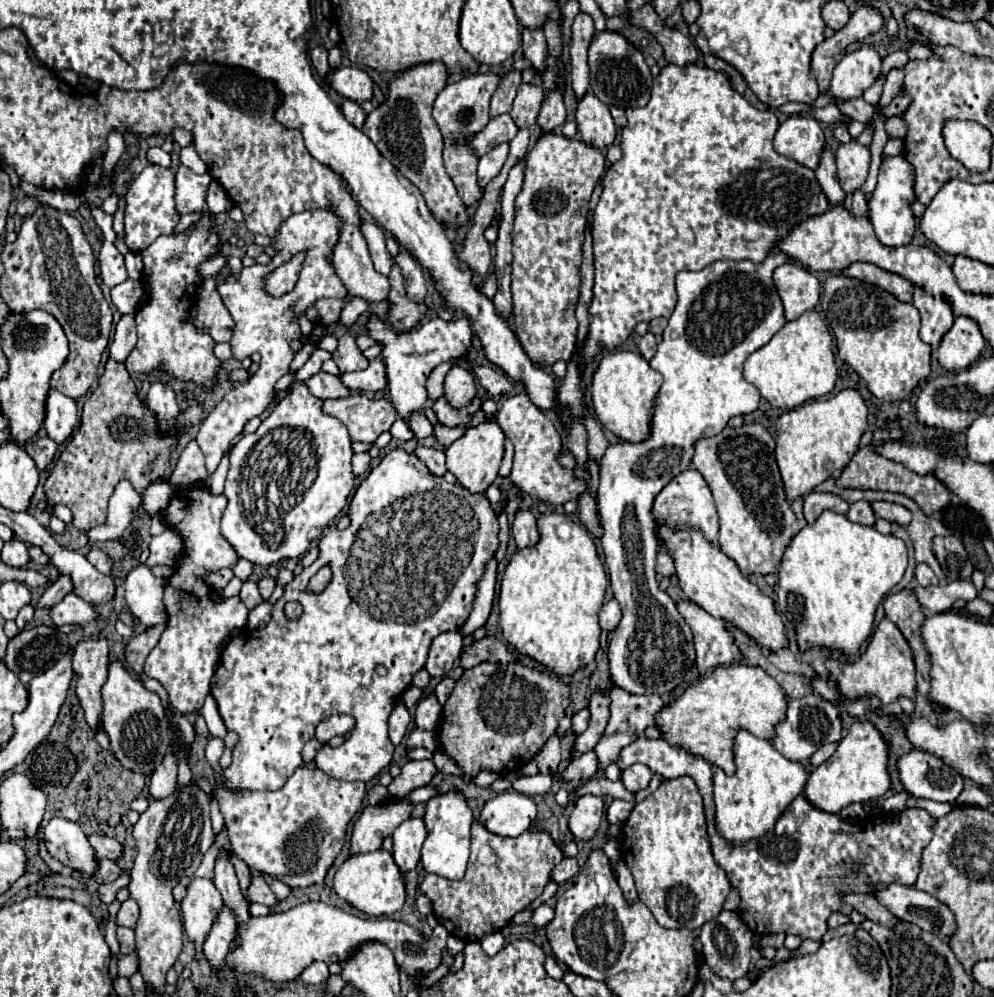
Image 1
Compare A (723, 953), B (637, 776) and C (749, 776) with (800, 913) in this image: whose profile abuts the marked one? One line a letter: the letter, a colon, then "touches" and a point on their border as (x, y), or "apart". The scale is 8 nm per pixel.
A: touches (745, 923)
B: touches (641, 763)
C: touches (751, 838)

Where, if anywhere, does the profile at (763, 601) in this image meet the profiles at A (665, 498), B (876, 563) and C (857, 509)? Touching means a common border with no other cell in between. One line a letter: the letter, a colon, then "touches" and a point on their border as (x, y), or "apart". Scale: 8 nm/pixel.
A: touches (691, 529)
B: touches (777, 608)
C: apart

